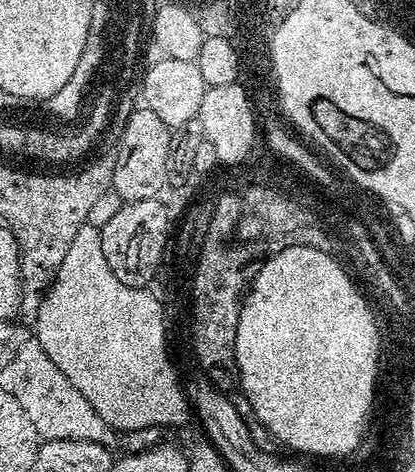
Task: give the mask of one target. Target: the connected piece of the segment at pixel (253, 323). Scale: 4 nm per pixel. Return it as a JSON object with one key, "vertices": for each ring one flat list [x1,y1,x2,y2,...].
{"vertices":[[286,247,281,252,273,252,262,262,247,288,239,313,239,325,235,337,235,357,239,365,241,390,245,392,247,401,251,401,251,409,255,417,273,435,278,444,286,443,291,450,302,456,309,451,337,452,348,451,357,441,358,432,361,431,362,416,369,406,370,387,372,387,374,359,376,359,377,340,374,330,379,325,379,319,373,316,367,300,361,296,362,292,348,277,348,273,327,253,319,249,307,247]]}

